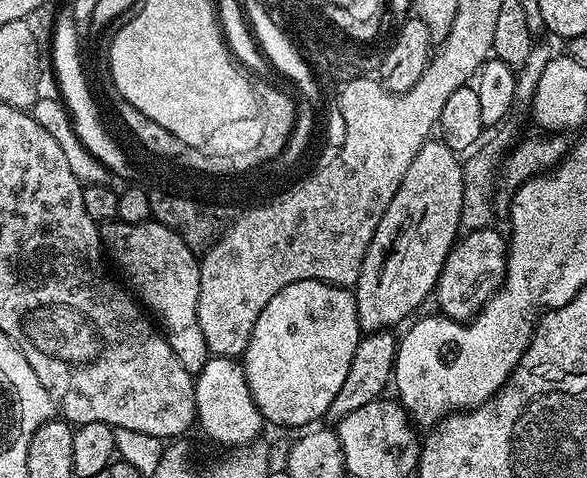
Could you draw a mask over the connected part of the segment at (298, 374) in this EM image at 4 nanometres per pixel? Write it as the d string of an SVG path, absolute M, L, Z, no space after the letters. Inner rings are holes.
M308 279L295 281L275 293L275 297L267 301L267 309L259 313L243 356L247 385L262 420L266 424L274 423L277 427L301 427L297 429L316 424L313 423L316 419L324 420L328 406L347 378L347 371L362 336L357 316L357 296L350 288Z

